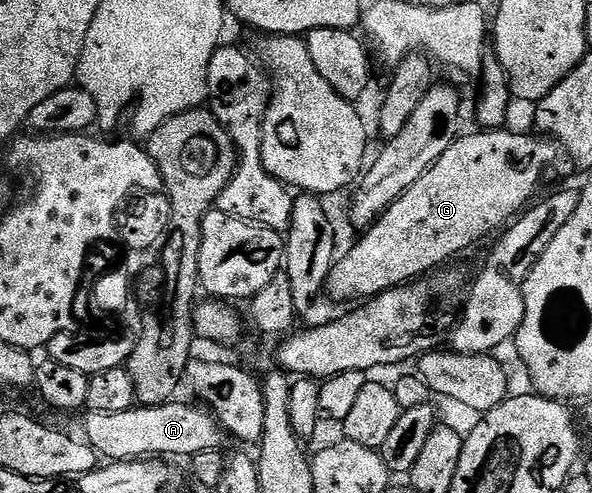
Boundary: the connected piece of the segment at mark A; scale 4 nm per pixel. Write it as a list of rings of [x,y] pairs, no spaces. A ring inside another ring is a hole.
[[[179,402],[163,403],[160,407],[136,405],[125,413],[87,411],[82,434],[92,449],[107,461],[143,461],[148,457],[167,457],[163,455],[190,457],[220,450],[224,446],[225,432],[214,414],[202,406],[190,407],[187,403]]]

